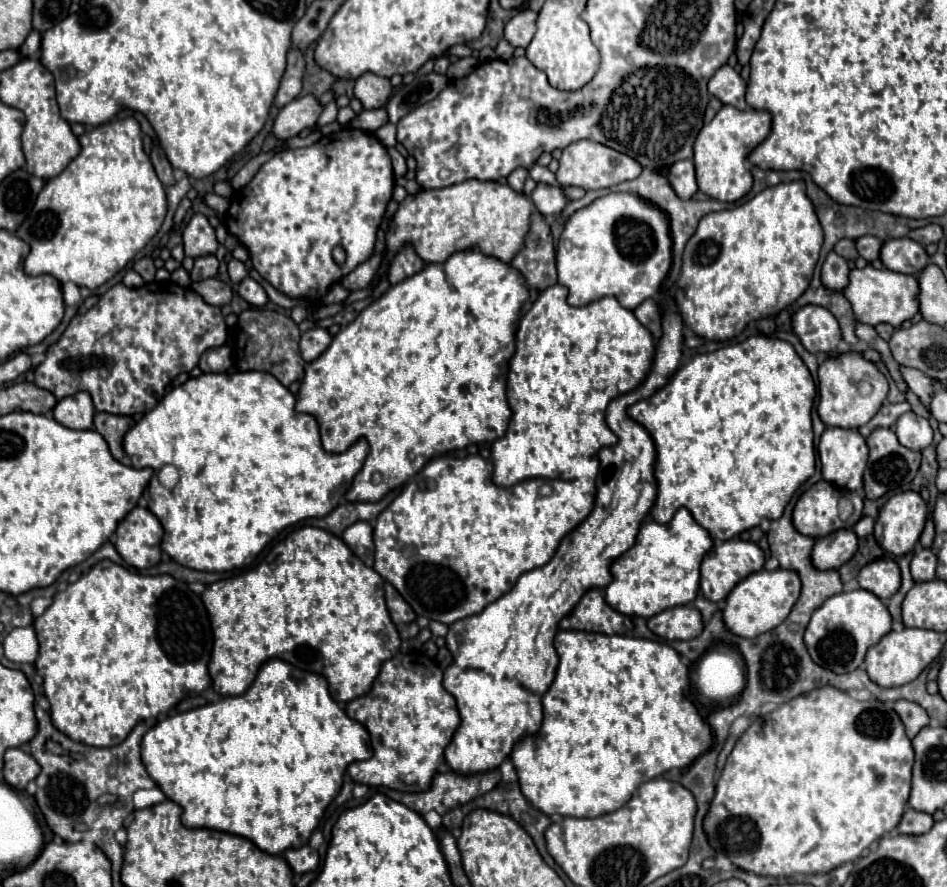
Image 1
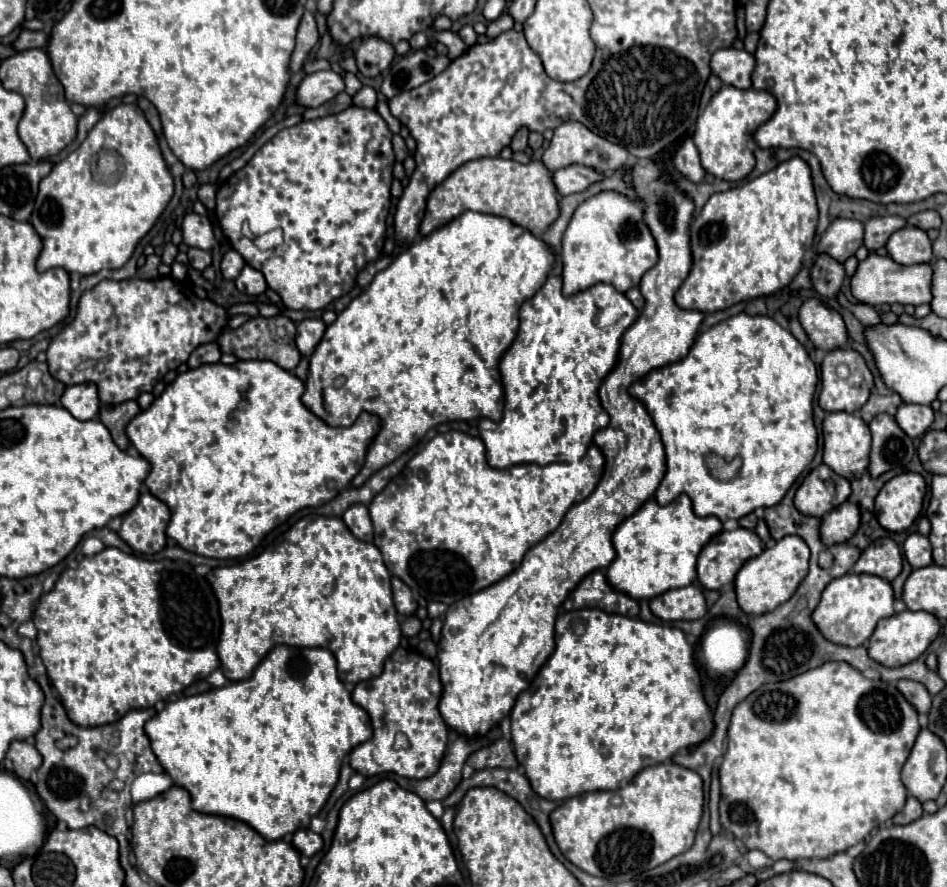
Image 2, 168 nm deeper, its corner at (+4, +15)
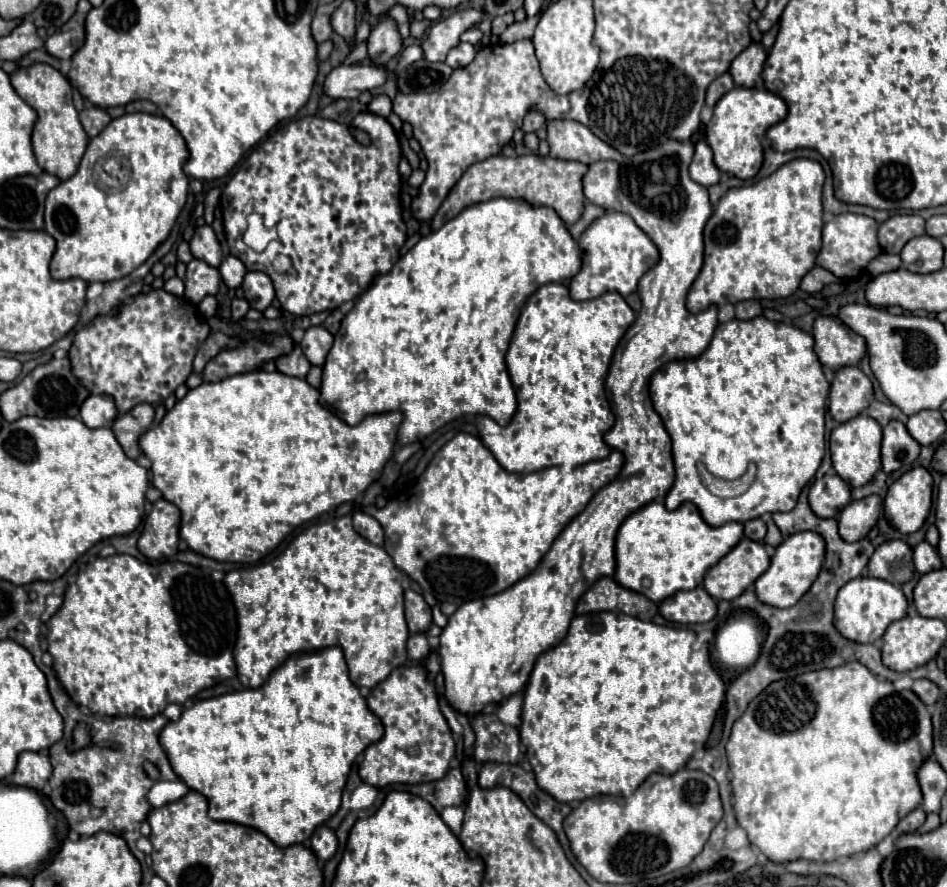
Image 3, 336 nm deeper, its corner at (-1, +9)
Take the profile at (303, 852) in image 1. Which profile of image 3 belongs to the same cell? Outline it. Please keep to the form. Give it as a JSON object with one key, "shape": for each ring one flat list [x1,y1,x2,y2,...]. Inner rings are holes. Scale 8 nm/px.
{"shape":[[319,826,311,836,311,850,319,860,329,860,337,852,337,836,329,826]]}

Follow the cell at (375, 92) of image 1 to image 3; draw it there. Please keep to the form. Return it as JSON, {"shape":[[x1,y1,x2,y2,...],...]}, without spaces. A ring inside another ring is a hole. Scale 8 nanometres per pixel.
{"shape":[[387,16,379,20,379,24,371,30,367,48,369,48,369,58,375,64,387,64,393,56,401,52,401,34,397,30,397,22]]}

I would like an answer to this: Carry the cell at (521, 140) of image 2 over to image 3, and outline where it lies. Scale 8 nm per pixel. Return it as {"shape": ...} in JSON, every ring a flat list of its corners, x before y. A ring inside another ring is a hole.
{"shape":[[529,110,525,114,525,120,523,120,523,132,535,132,537,128,541,128,545,124,545,116,543,112,539,110]]}

